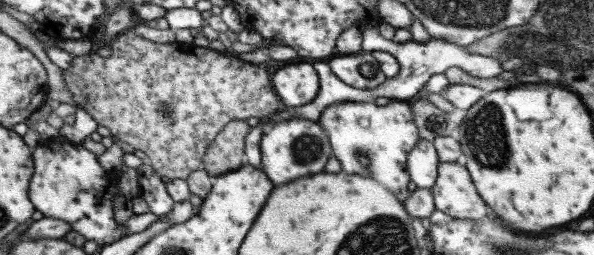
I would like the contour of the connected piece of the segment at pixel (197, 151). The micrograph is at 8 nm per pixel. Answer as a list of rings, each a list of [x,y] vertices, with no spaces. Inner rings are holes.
[[[131,30],[119,34],[108,46],[108,57],[98,56],[93,51],[72,55],[68,67],[61,70],[65,88],[74,106],[92,115],[94,121],[106,127],[111,136],[145,153],[146,161],[154,171],[170,180],[185,181],[190,173],[199,169],[206,148],[229,121],[246,120],[252,116],[261,121],[283,107],[270,85],[266,68],[244,62],[232,53],[177,42],[154,43],[138,37]],[[94,99],[98,99],[98,113],[88,105]]]

